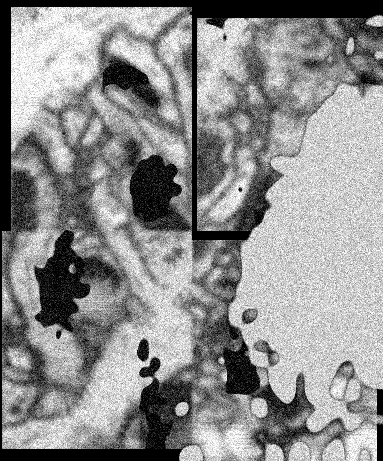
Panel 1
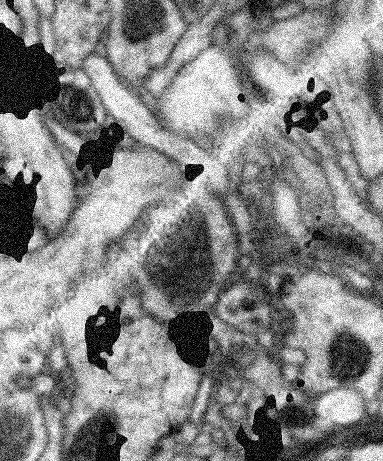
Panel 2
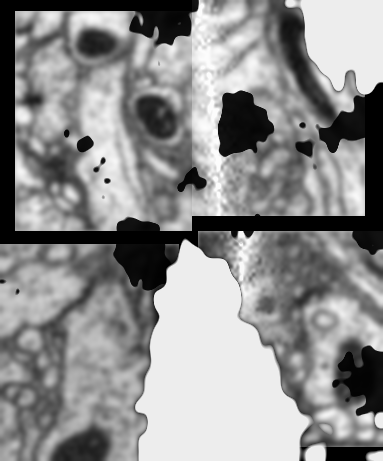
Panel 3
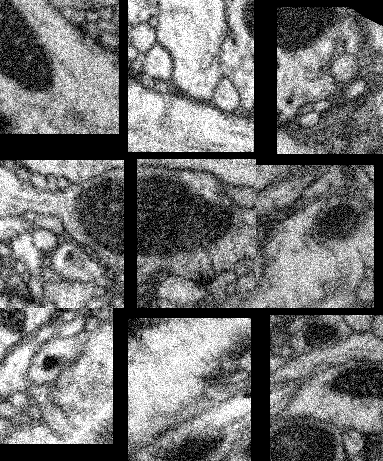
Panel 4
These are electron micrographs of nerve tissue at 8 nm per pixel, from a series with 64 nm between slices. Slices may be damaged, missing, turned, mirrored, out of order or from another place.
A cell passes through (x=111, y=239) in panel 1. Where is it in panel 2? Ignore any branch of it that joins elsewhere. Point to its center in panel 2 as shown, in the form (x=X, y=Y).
(x=134, y=117)

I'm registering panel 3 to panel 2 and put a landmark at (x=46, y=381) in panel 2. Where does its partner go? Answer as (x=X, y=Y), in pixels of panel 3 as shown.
(x=38, y=396)

